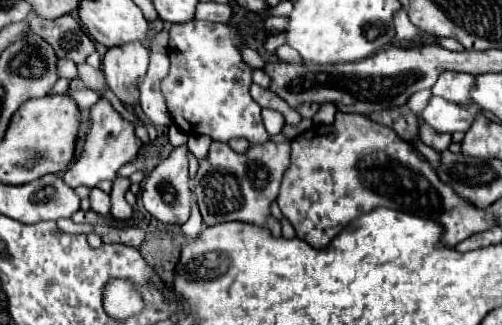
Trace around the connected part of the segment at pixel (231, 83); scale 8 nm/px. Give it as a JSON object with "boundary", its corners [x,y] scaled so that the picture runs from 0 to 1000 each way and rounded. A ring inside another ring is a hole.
{"boundary":[[[406,62],[343,74],[335,111],[339,222],[319,252],[319,277],[347,382],[367,412],[414,412],[422,431],[442,437],[458,425],[530,437],[538,418],[518,363],[522,332],[498,295],[502,209],[482,185],[478,160],[490,142],[486,111],[454,74]]]}

